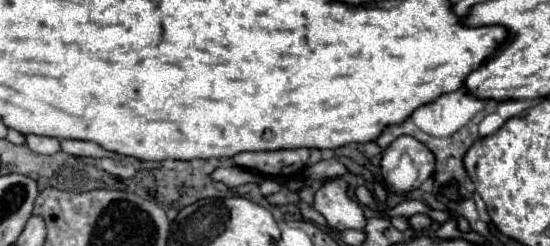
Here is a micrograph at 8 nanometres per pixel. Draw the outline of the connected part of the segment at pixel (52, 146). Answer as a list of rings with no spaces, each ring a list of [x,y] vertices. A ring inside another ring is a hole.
[[[27,136],[27,146],[39,154],[55,154],[61,150],[59,140],[47,136]]]

